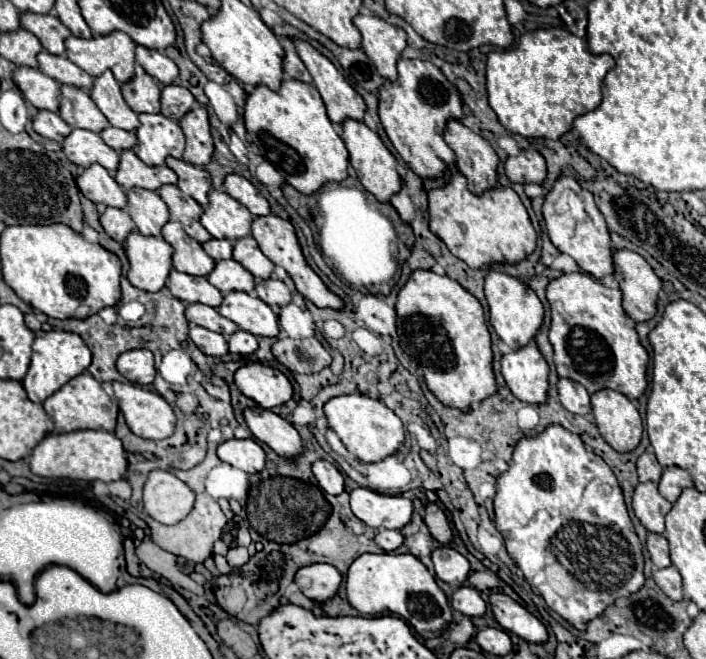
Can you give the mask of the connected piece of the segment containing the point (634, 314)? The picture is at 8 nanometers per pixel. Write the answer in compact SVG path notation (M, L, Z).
M613 250L613 278L623 292L623 310L635 322L653 318L661 292L661 278L645 262L643 256L631 250Z

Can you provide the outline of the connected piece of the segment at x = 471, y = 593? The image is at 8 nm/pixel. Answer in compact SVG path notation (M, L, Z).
M473 586L457 588L451 598L451 606L465 616L483 616L487 608L481 594Z

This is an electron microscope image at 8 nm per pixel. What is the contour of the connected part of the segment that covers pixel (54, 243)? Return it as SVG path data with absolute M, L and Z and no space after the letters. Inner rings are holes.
M65 224L49 226L9 226L1 234L1 266L5 282L15 290L15 294L31 304L35 310L51 318L89 318L101 308L117 306L121 298L121 262L119 258L99 244L87 242L81 234L73 232Z

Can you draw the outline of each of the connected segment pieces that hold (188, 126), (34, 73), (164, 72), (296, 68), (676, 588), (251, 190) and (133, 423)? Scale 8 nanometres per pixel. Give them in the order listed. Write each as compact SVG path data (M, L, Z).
M195 106L189 114L181 118L179 124L187 138L183 160L191 162L193 166L209 164L213 156L213 138L211 138L207 110L203 106Z
M17 68L13 72L13 82L21 90L23 98L31 102L37 110L59 110L59 98L61 98L61 84L49 76L45 76L41 70L35 68Z
M137 46L137 64L143 66L143 70L153 76L157 82L161 82L163 86L173 84L175 78L179 76L179 68L175 66L175 62L171 58L167 58L165 54L161 54L159 50L149 50L143 46Z
M279 38L279 42L281 42L283 50L285 50L283 72L285 72L287 76L291 76L291 78L297 78L297 80L301 80L301 82L311 84L311 76L309 76L305 64L301 62L301 58L297 56L297 52L295 52L295 48L293 48L293 42L291 42L289 38Z
M667 566L667 568L655 570L655 572L653 572L653 580L655 580L655 584L657 584L671 600L681 600L681 598L683 598L681 574L677 572L675 566Z
M229 174L225 178L225 192L239 200L253 216L267 216L269 214L269 202L263 198L263 194L243 176Z
M113 382L115 400L129 430L147 440L169 438L175 430L175 412L157 392L137 384Z

